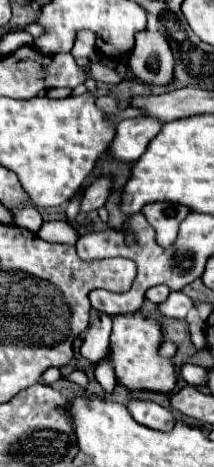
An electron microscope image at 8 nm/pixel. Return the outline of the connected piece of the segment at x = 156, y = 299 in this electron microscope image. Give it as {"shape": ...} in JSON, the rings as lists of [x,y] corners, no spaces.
{"shape":[[[160,285],[160,287],[152,287],[146,291],[146,299],[150,299],[154,305],[160,305],[162,301],[166,301],[166,297],[170,295],[170,289]]]}

